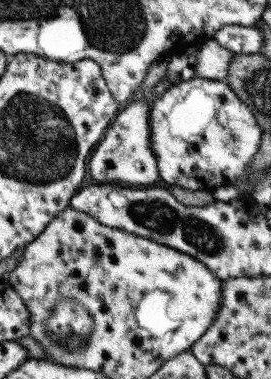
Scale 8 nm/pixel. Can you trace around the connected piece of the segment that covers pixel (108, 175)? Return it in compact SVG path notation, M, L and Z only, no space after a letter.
M160 79L145 96L136 95L128 104L117 111L111 123L106 127L103 137L90 150L87 159L88 174L98 184L119 184L133 188L163 185L160 175L158 175L156 158L150 149L148 112L150 112L150 106L172 86L172 81Z

